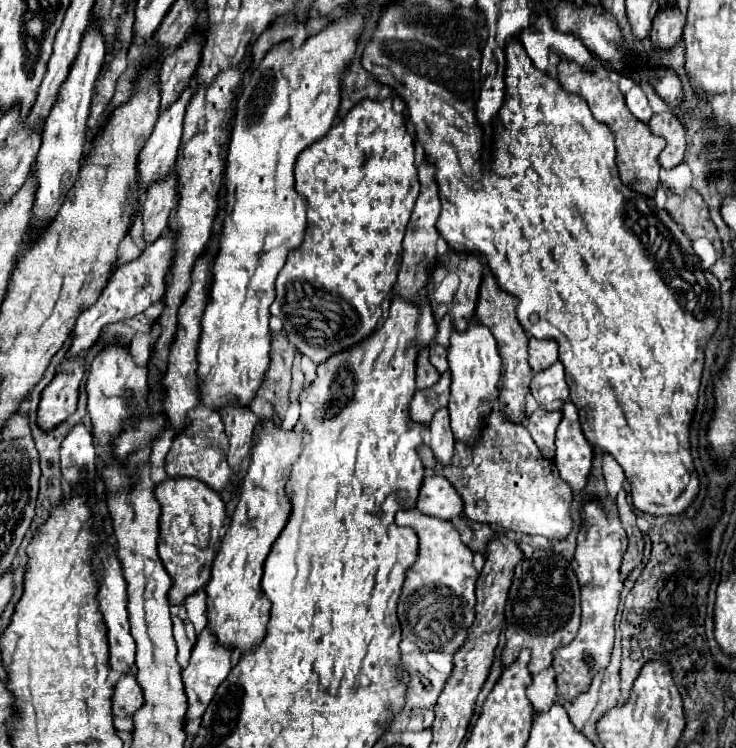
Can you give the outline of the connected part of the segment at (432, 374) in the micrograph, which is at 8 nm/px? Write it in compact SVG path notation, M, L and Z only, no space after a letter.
M420 350L418 354L418 362L416 362L416 388L430 388L438 382L440 372L430 364L428 360L428 350Z

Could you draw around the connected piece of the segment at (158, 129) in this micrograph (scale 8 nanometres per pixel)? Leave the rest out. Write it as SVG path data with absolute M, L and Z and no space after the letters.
M192 78L188 90L184 90L174 104L162 110L148 142L140 152L140 190L174 168L184 130L184 114L194 90L198 90L196 78Z

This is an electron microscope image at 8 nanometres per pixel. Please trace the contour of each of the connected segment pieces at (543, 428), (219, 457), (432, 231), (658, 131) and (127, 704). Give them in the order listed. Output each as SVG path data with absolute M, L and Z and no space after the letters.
M540 408L530 414L526 428L542 452L554 448L554 432L560 424L560 418L562 418L562 412L548 412Z
M214 412L206 420L192 420L186 430L174 438L170 452L166 456L166 472L172 478L196 478L216 492L224 492L226 488L234 486L234 474L228 466L228 436L224 434L224 424L220 414Z
M424 156L420 168L418 168L418 178L420 178L420 196L416 200L412 218L408 222L406 228L406 236L404 236L404 254L402 254L402 266L398 272L398 282L394 286L394 294L402 296L402 298L412 298L416 292L420 292L426 286L428 280L428 264L436 258L436 240L438 240L438 230L436 230L436 222L440 216L440 198L438 198L438 182L436 182L436 166Z
M672 112L654 114L648 122L652 134L666 138L666 148L658 156L662 168L674 168L684 160L686 152L686 128Z
M136 670L122 674L114 686L114 716L134 716L144 702L144 694L136 682Z

